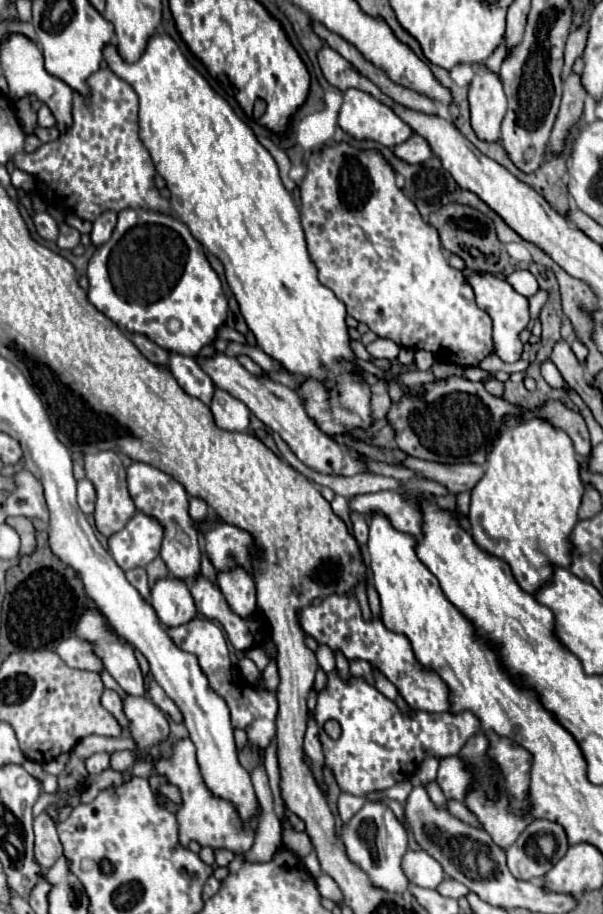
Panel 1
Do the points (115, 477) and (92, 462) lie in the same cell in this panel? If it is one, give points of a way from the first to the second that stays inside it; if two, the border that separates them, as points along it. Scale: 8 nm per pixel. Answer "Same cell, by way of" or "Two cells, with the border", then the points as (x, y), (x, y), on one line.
Same cell, by way of (103, 474)

